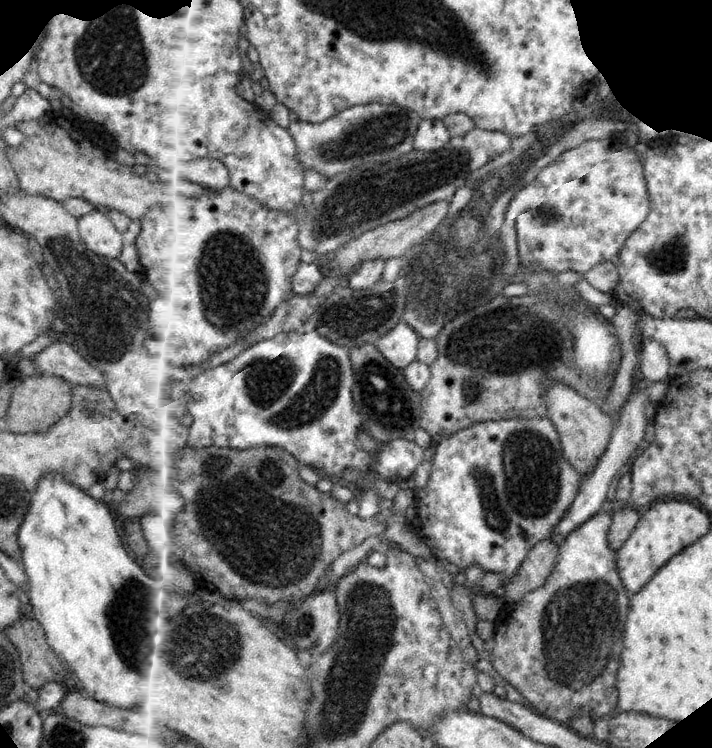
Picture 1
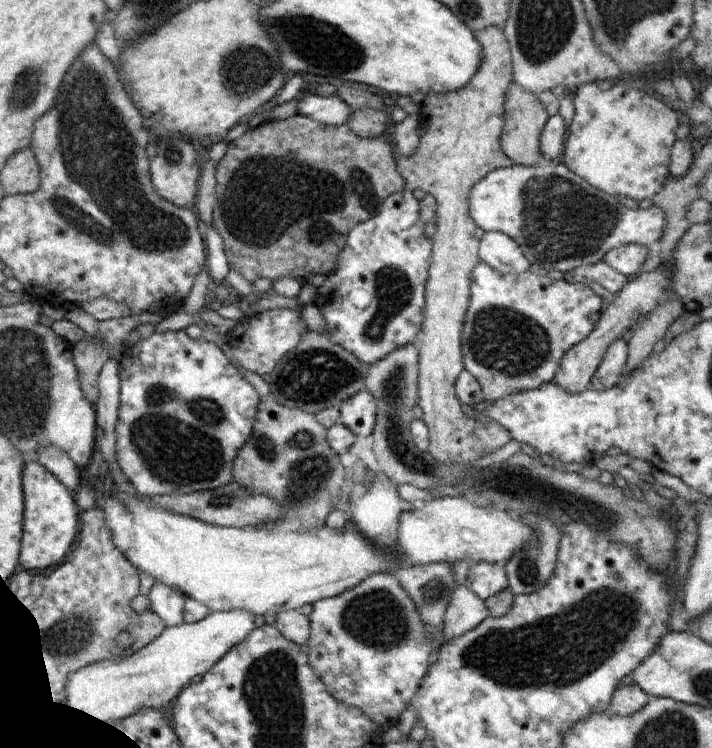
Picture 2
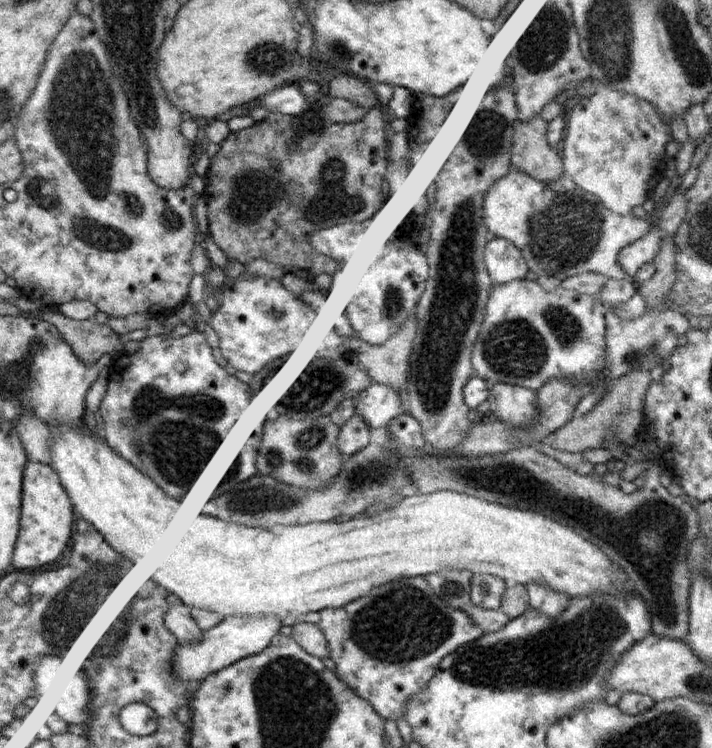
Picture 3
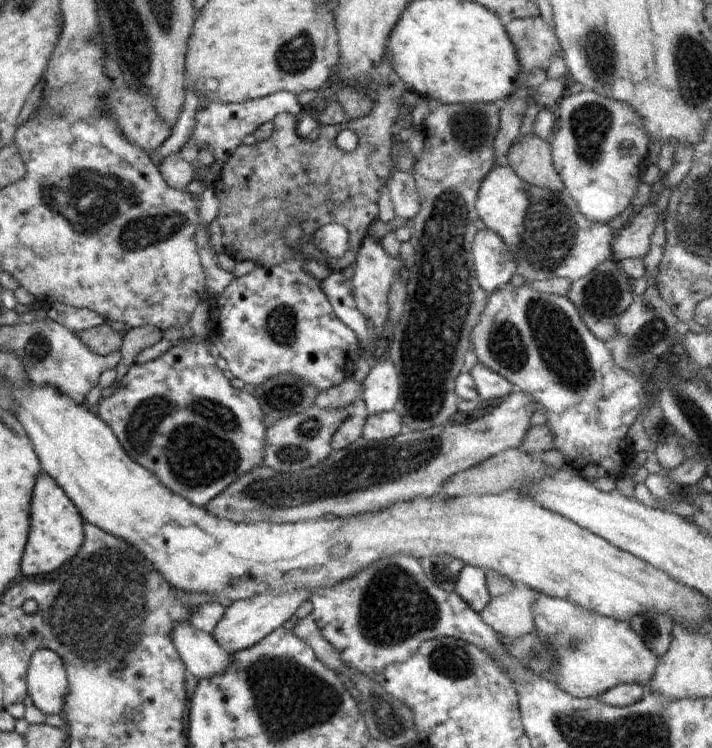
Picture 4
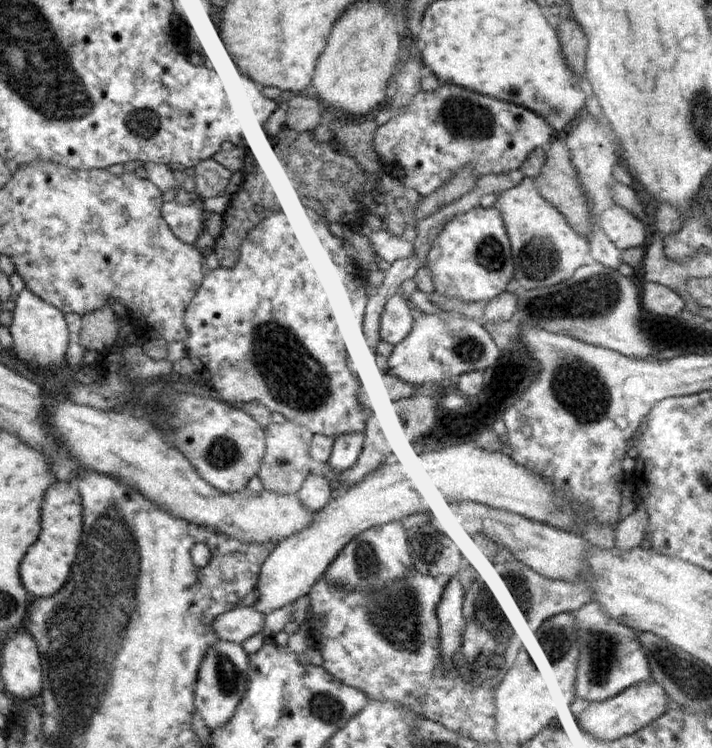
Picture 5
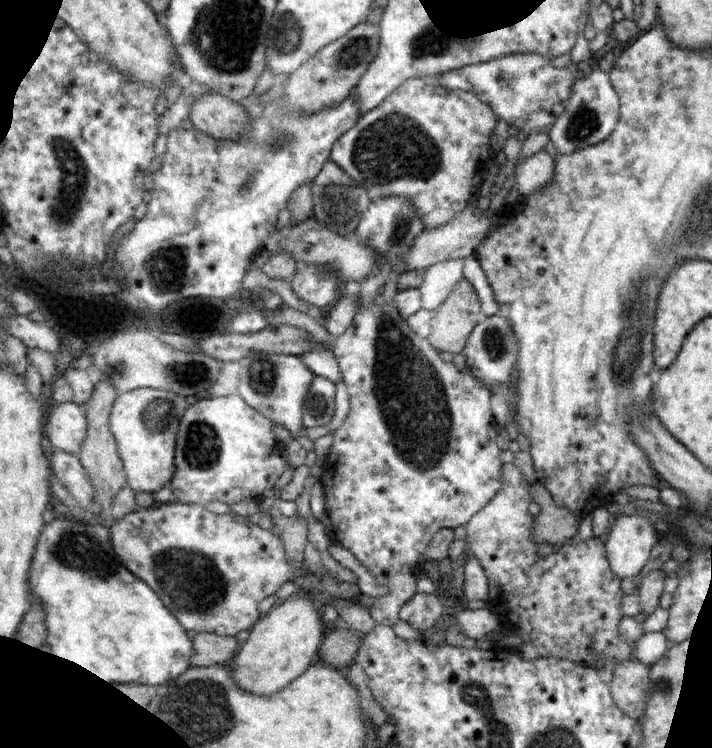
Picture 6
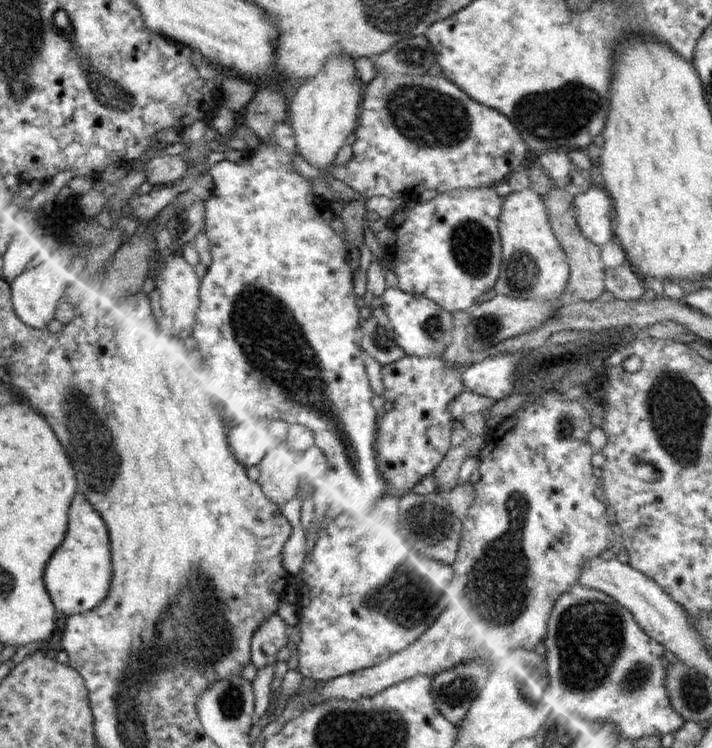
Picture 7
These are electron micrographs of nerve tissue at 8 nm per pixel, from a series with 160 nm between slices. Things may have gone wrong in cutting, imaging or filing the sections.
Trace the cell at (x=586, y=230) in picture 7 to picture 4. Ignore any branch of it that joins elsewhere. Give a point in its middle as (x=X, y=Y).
(x=633, y=241)

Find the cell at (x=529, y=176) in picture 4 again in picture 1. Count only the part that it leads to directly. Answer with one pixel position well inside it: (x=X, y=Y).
(x=38, y=402)

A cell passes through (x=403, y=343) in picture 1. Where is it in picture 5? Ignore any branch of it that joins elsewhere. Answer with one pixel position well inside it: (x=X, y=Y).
(x=443, y=347)

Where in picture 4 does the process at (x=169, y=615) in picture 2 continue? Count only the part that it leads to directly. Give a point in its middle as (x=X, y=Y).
(x=204, y=658)

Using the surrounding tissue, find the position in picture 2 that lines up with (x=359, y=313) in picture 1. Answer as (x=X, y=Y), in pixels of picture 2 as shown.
(x=401, y=404)

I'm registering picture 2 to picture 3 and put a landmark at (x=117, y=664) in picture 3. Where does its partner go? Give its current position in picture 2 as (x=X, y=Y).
(x=110, y=659)

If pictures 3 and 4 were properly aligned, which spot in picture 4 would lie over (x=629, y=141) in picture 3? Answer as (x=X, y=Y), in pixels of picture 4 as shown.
(x=624, y=137)

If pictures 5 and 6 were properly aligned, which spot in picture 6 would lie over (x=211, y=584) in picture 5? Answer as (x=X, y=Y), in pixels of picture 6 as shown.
(x=555, y=227)

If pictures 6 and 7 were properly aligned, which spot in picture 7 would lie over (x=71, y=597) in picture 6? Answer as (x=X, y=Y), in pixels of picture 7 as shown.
(x=545, y=65)

